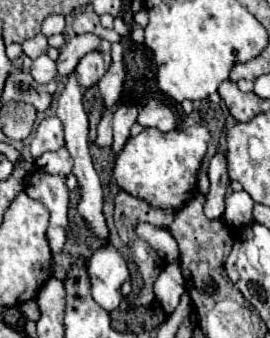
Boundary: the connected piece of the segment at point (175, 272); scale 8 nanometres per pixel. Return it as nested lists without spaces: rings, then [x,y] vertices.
[[[174,260],[158,276],[158,280],[154,284],[154,294],[156,294],[156,300],[160,302],[160,306],[164,308],[164,312],[172,314],[184,292],[186,292],[186,284],[184,284],[180,260]]]

